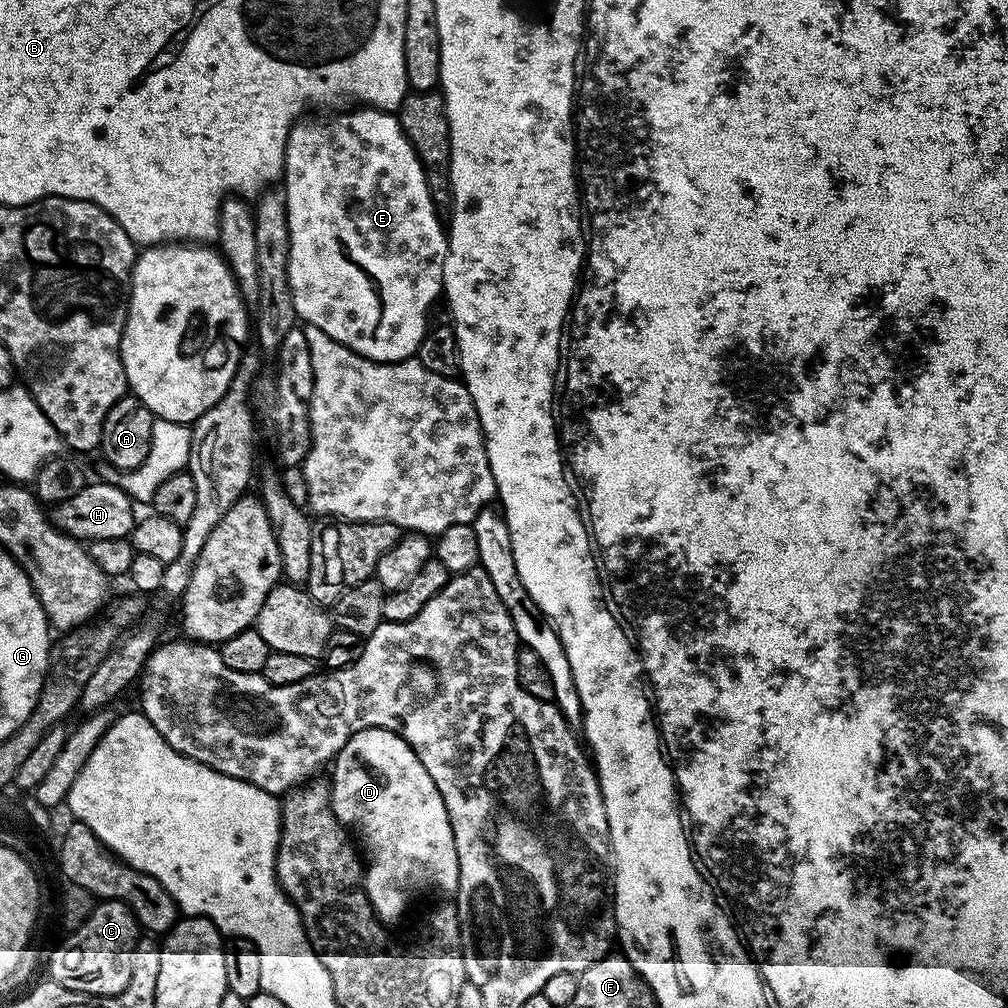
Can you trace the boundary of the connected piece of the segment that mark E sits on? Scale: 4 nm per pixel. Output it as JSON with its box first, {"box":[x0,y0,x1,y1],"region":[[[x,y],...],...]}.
{"box":[282,106,448,364],"region":[[[356,106],[351,110],[329,116],[332,116],[329,120],[308,120],[309,118],[297,120],[286,142],[282,191],[286,198],[290,226],[288,281],[290,298],[294,298],[294,310],[307,327],[317,328],[330,334],[334,342],[342,342],[342,346],[354,350],[359,356],[365,356],[367,360],[375,360],[377,364],[396,364],[400,360],[413,359],[419,353],[424,336],[430,331],[428,307],[436,299],[438,301],[441,299],[444,290],[444,260],[448,257],[445,225],[440,225],[440,220],[436,217],[438,209],[432,202],[428,180],[424,176],[424,167],[420,165],[416,152],[404,136],[399,119],[393,113],[381,112],[378,108]]]}

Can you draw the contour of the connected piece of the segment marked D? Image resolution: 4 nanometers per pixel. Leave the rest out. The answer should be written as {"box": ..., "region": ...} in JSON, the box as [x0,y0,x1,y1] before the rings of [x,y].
{"box":[331,728,460,926],"region":[[[367,728],[349,738],[346,746],[342,746],[336,755],[331,768],[332,812],[362,845],[362,860],[366,865],[362,872],[362,883],[377,921],[389,926],[395,920],[402,919],[408,903],[423,892],[455,893],[460,887],[460,871],[454,830],[450,826],[442,794],[438,794],[438,786],[434,786],[434,778],[426,774],[426,766],[418,762],[418,754],[414,754],[410,745],[390,730]]]}

